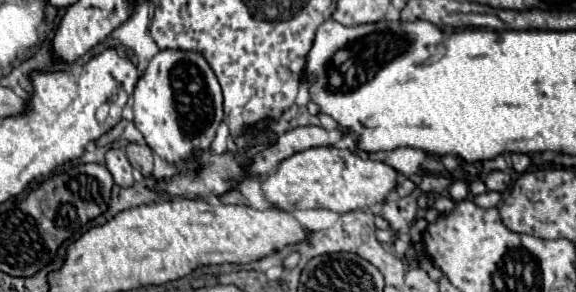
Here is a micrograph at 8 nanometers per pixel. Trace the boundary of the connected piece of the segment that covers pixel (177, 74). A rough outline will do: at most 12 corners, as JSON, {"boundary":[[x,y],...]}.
{"boundary":[[160,51],[134,123],[166,163],[208,151],[222,91],[206,59]]}

